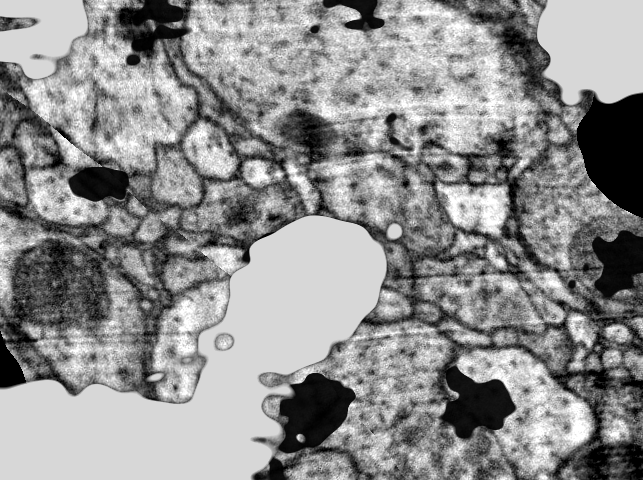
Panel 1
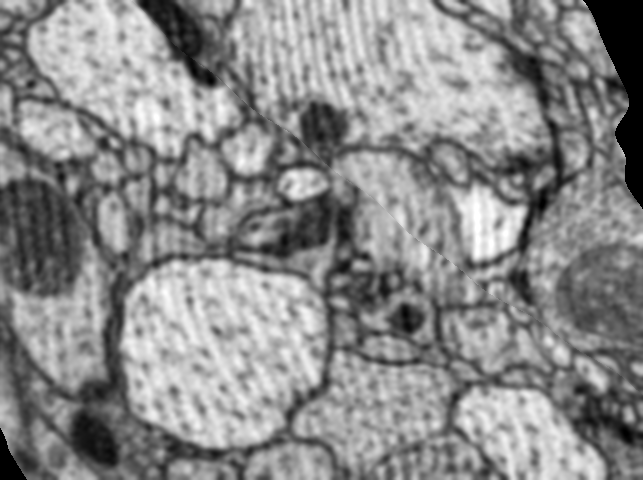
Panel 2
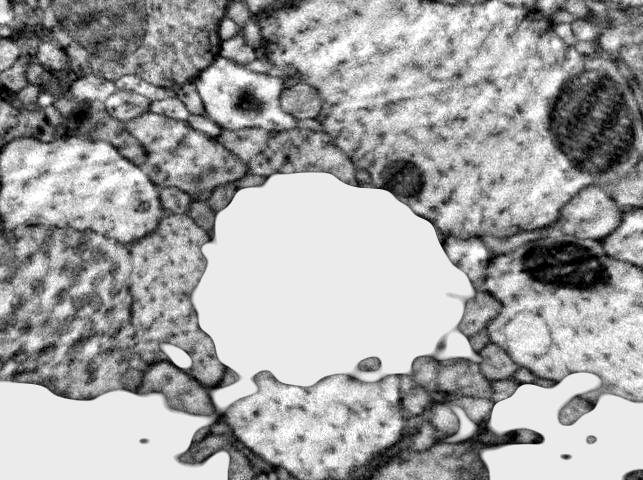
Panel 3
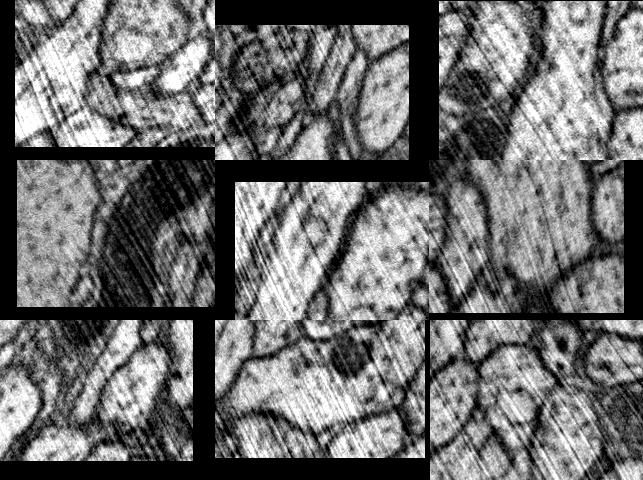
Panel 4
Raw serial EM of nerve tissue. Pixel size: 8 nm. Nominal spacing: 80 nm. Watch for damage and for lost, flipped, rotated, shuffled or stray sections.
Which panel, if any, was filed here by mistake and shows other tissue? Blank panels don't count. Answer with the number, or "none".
4

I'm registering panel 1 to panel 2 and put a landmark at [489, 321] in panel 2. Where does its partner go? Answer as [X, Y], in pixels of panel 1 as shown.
[469, 268]

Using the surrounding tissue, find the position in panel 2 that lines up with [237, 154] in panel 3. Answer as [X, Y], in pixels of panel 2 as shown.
[457, 291]

